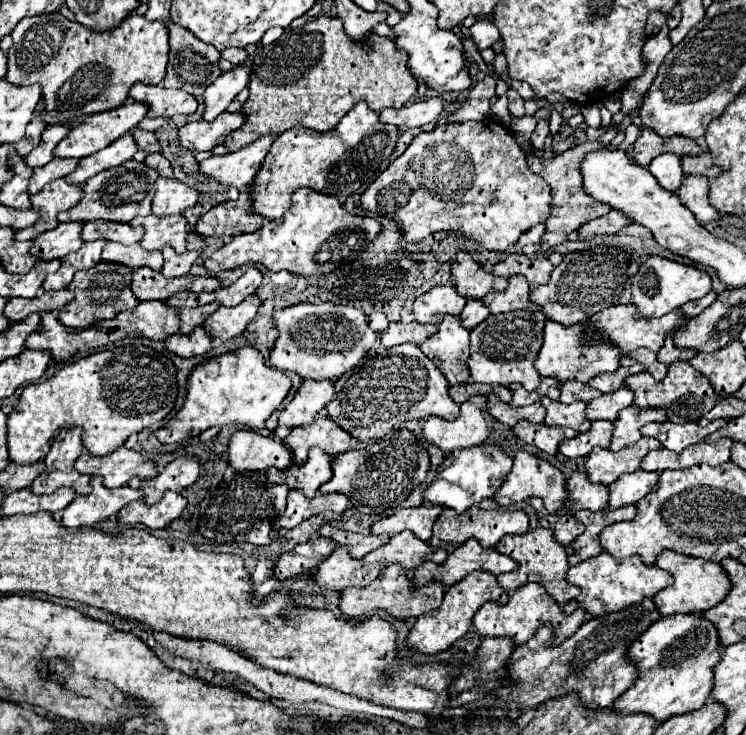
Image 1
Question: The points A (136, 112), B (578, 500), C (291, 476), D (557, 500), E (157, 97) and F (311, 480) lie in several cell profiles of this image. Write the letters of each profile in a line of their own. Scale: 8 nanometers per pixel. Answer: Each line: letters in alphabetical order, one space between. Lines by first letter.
A
B
C F
D
E

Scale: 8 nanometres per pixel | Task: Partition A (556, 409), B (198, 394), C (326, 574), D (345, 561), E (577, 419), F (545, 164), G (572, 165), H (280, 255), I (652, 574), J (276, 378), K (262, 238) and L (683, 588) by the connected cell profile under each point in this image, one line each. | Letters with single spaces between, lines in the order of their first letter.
A E
B J
C D
F G
H K
I
L

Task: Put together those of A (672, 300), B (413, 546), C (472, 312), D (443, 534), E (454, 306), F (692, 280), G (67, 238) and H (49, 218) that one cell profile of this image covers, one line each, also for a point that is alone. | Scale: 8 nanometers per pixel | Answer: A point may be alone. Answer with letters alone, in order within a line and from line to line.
A F
B
C
D
E
G
H

